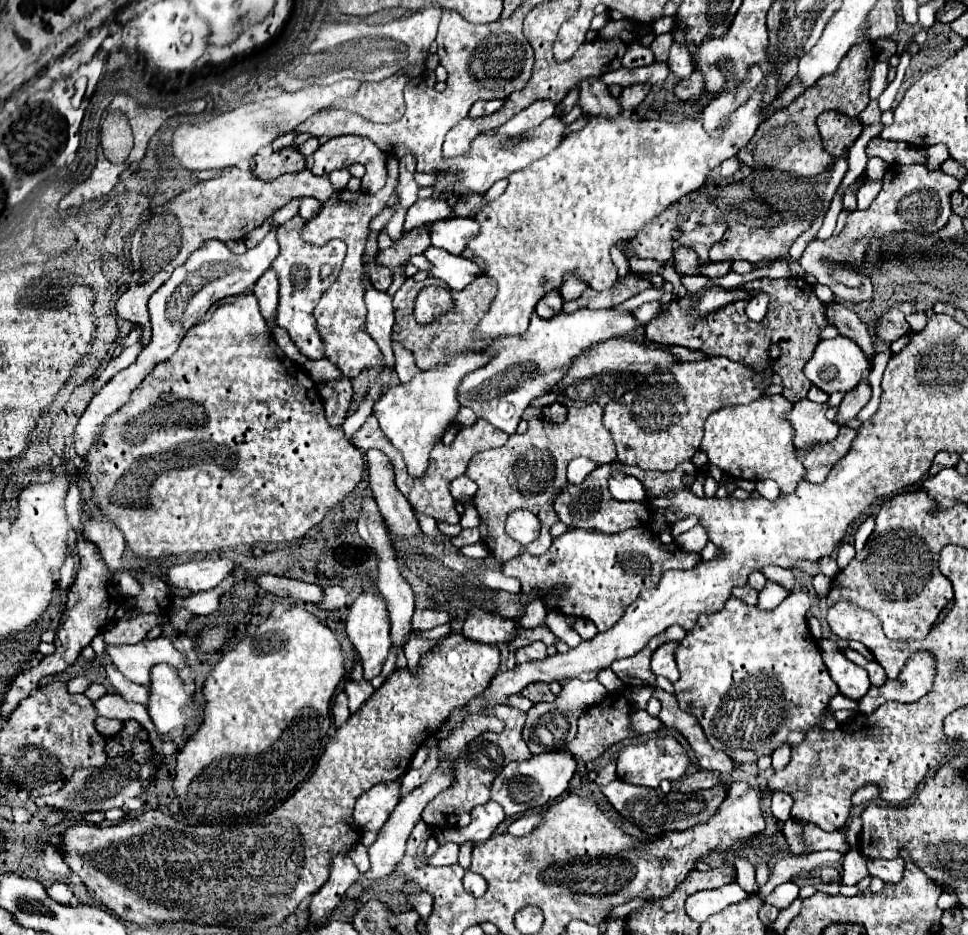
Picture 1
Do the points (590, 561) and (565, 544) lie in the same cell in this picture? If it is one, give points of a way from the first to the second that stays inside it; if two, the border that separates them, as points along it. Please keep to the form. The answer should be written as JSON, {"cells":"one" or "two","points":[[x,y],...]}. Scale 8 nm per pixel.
{"cells":"one","points":[[579,547]]}

